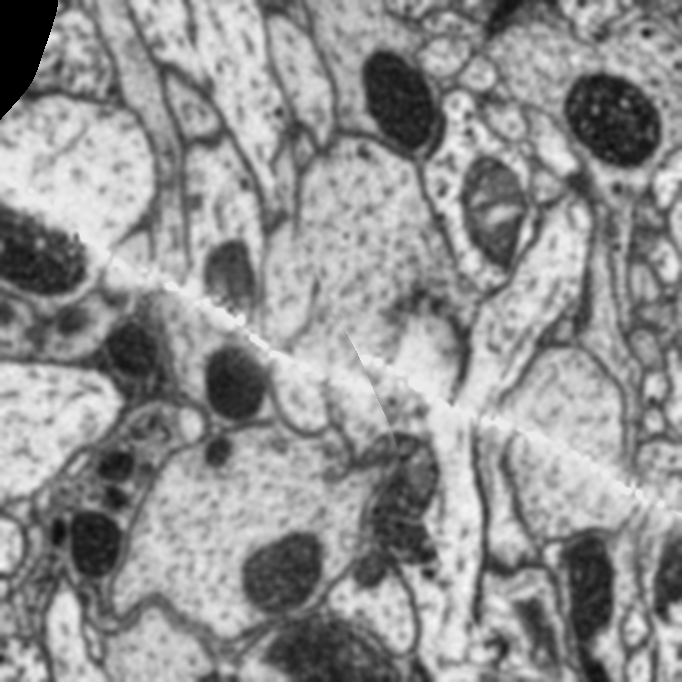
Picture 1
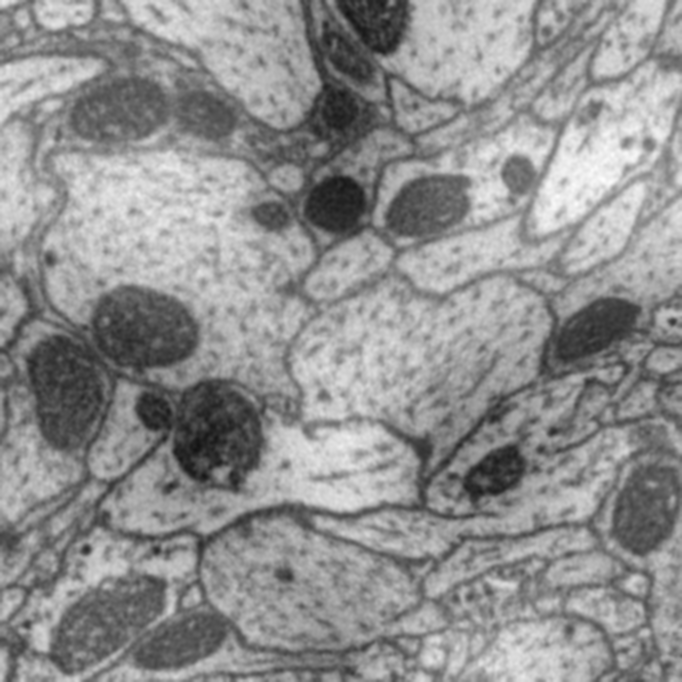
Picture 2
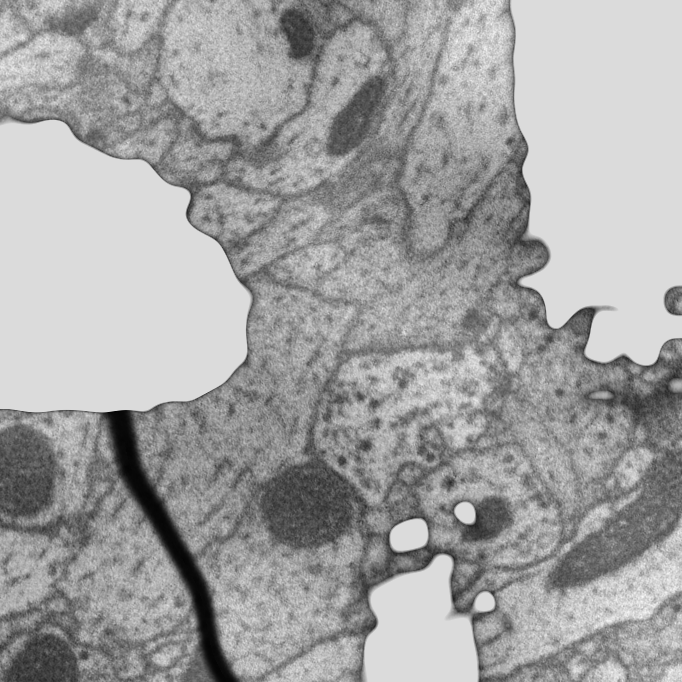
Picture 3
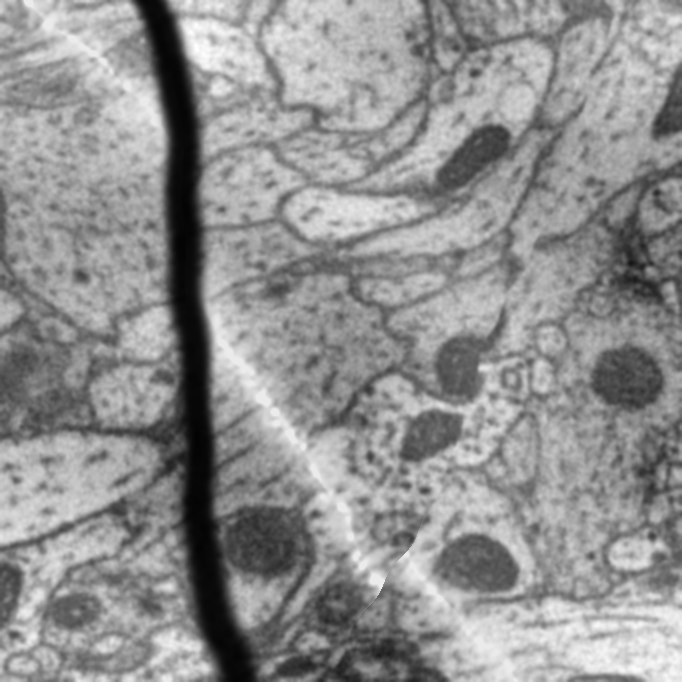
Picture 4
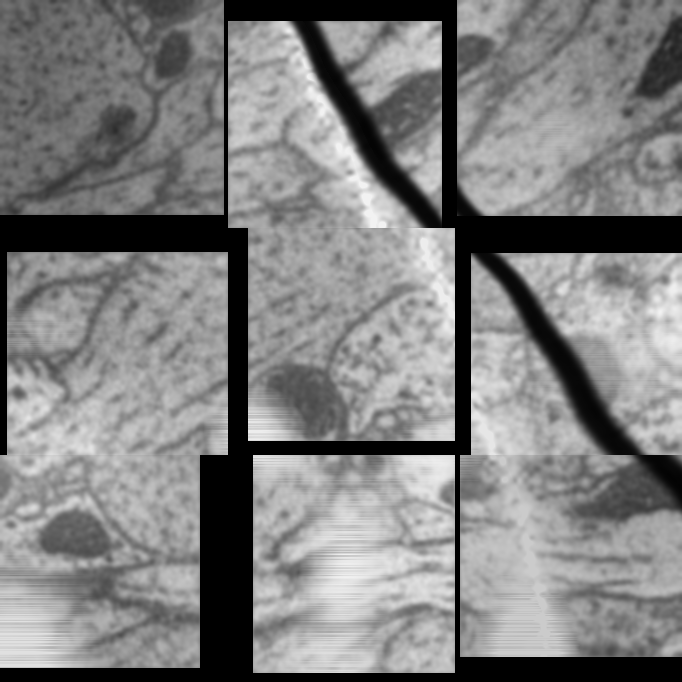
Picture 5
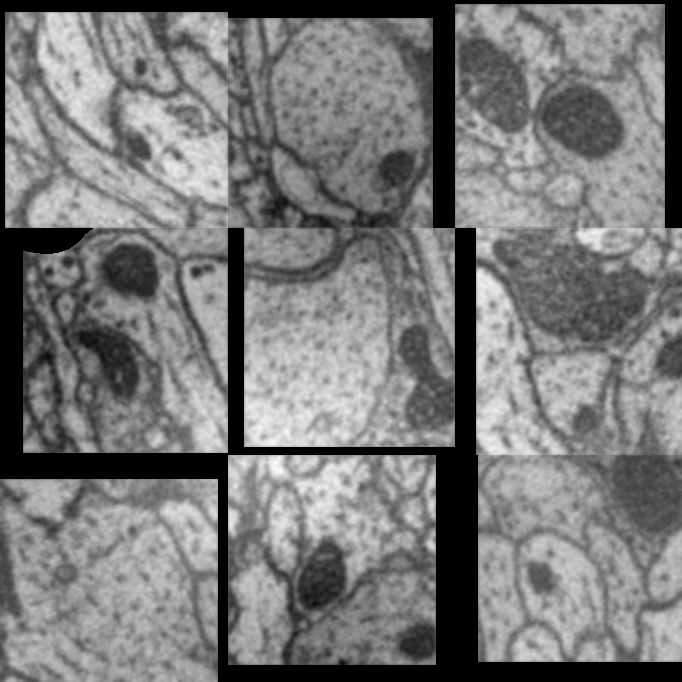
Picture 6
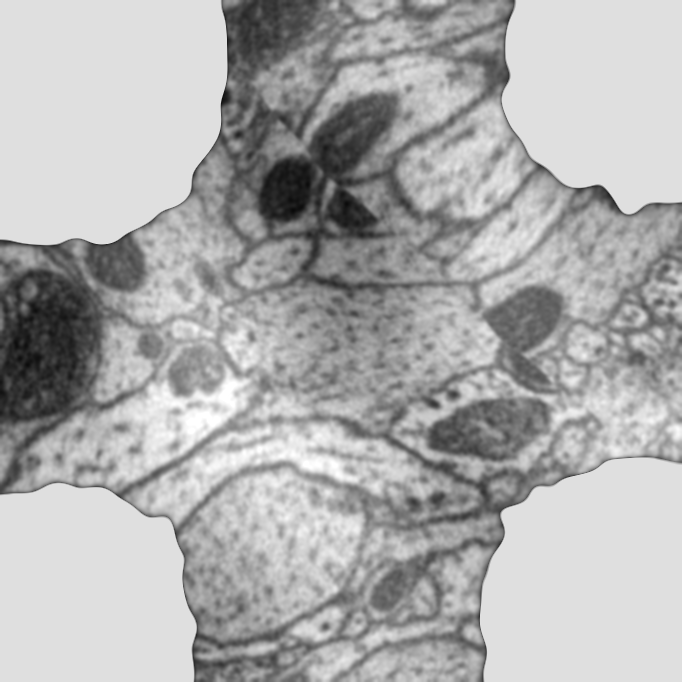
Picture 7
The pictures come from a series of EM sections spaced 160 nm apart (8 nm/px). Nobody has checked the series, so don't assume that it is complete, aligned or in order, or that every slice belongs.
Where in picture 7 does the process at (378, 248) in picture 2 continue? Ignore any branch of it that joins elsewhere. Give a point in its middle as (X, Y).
(275, 263)

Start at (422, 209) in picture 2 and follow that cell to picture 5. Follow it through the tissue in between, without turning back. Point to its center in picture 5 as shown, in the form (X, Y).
(250, 111)

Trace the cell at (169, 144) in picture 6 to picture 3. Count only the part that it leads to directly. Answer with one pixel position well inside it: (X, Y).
(353, 76)

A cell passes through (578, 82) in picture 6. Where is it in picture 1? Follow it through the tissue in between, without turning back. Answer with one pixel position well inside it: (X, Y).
(370, 53)

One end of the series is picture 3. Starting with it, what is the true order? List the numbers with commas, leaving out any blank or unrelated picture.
3, 5, 4, 6, 7, 1, 2

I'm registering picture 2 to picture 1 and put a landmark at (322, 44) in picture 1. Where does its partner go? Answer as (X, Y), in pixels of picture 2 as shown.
(612, 264)

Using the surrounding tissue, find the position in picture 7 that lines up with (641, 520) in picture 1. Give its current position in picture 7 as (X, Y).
(203, 646)

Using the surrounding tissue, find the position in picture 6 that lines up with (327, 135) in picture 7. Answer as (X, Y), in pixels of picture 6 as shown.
(552, 573)

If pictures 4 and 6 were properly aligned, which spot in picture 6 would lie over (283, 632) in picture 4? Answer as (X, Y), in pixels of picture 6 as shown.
(308, 205)

